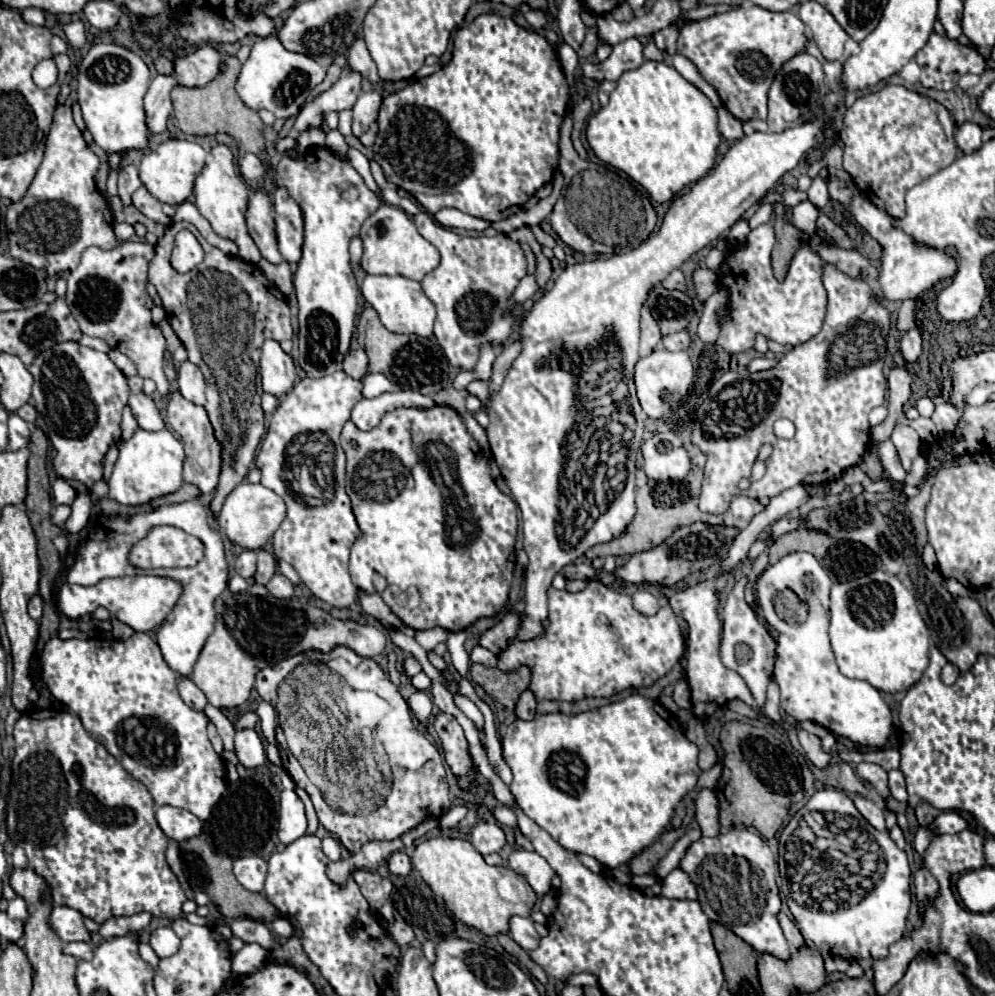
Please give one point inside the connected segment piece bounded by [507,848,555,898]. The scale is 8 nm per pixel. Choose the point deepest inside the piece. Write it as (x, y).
(534, 868)

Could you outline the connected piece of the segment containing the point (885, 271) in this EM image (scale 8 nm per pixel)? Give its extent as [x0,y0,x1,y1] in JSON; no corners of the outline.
[849,196,957,300]

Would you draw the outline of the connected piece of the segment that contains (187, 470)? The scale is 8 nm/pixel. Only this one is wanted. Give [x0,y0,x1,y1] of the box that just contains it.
[167,390,221,494]

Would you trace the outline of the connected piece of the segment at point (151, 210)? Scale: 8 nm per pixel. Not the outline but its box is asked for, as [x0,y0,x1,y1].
[131,186,171,226]

